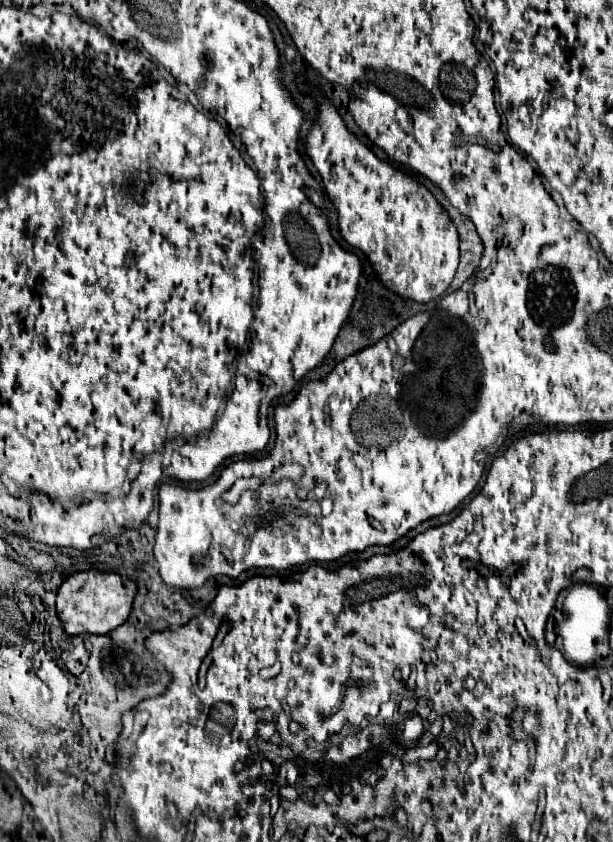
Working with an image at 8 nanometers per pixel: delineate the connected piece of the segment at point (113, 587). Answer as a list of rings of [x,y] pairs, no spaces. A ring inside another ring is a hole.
[[[98,570],[76,572],[68,576],[64,584],[58,588],[56,612],[68,636],[108,634],[128,618],[134,596],[136,596],[136,584],[126,576],[112,574],[112,572],[106,574]]]

